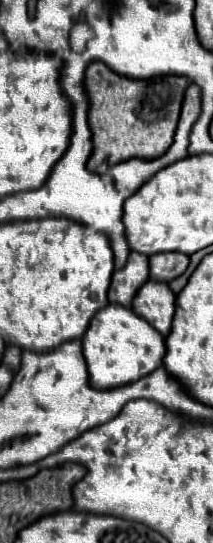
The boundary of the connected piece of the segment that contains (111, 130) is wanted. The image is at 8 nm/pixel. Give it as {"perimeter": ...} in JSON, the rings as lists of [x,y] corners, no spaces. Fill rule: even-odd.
{"perimeter":[[[94,61],[84,75],[84,89],[88,91],[88,125],[92,131],[92,155],[88,169],[100,173],[100,169],[112,167],[128,159],[156,159],[172,145],[178,113],[184,97],[184,89],[190,85],[188,79],[166,75],[154,79],[126,79],[112,73],[104,63]],[[110,77],[110,83],[108,79]],[[110,87],[110,91],[108,91]]]}

